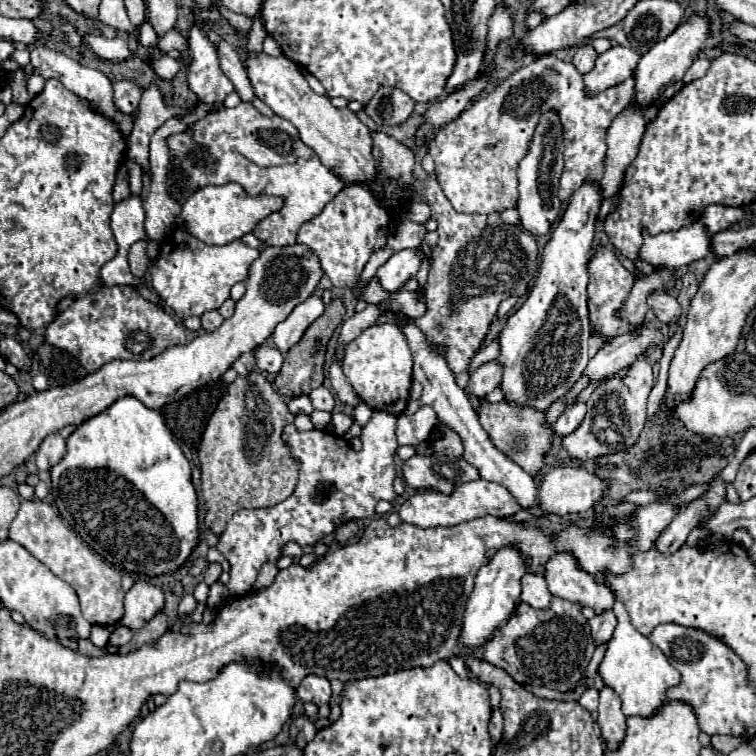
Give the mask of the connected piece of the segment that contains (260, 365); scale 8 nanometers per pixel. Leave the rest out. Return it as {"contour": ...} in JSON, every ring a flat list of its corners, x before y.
{"contour":[[262,344,254,350,254,360,256,360,256,368,260,372,268,372,268,374,278,374,280,366,282,366,282,354,278,352,278,348]]}

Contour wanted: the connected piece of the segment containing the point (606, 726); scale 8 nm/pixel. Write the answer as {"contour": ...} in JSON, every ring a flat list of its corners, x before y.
{"contour":[[604,686,600,690,598,726,608,748,616,748,626,734,626,716,620,710,620,696,610,686]]}

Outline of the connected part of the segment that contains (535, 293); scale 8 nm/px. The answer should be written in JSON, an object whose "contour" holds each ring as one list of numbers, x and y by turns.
{"contour":[[586,180,572,194,560,224,542,252,540,274,532,292,508,318,498,336,500,356,496,362,504,368,500,390,506,402,546,412,558,398,566,396,588,366,588,338,592,336,592,326,586,308,586,264,590,260,600,204,602,186,598,182]]}

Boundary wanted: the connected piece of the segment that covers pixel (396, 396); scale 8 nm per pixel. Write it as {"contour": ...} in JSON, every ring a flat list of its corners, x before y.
{"contour":[[380,324,366,328,344,348,342,370,352,384,354,392,372,410,384,410,394,416,402,414,410,400,412,388,412,352,406,334,398,324]]}

